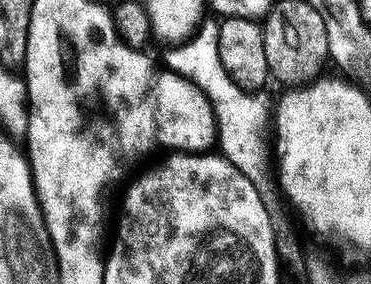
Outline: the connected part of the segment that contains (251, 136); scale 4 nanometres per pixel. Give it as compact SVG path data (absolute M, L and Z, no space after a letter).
M202 23L184 42L174 43L165 52L165 60L168 71L176 72L178 76L184 76L206 97L210 107L213 108L213 117L217 120L216 147L220 155L236 166L256 188L264 189L265 185L265 140L261 135L267 132L267 123L270 121L270 109L265 109L264 95L245 92L227 74L219 54L218 25Z

